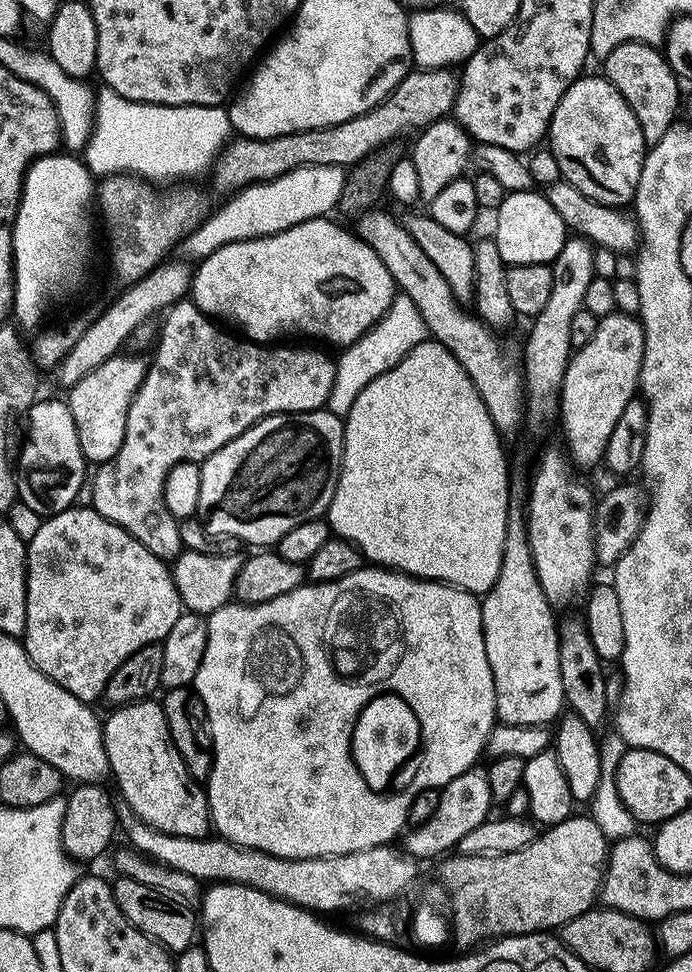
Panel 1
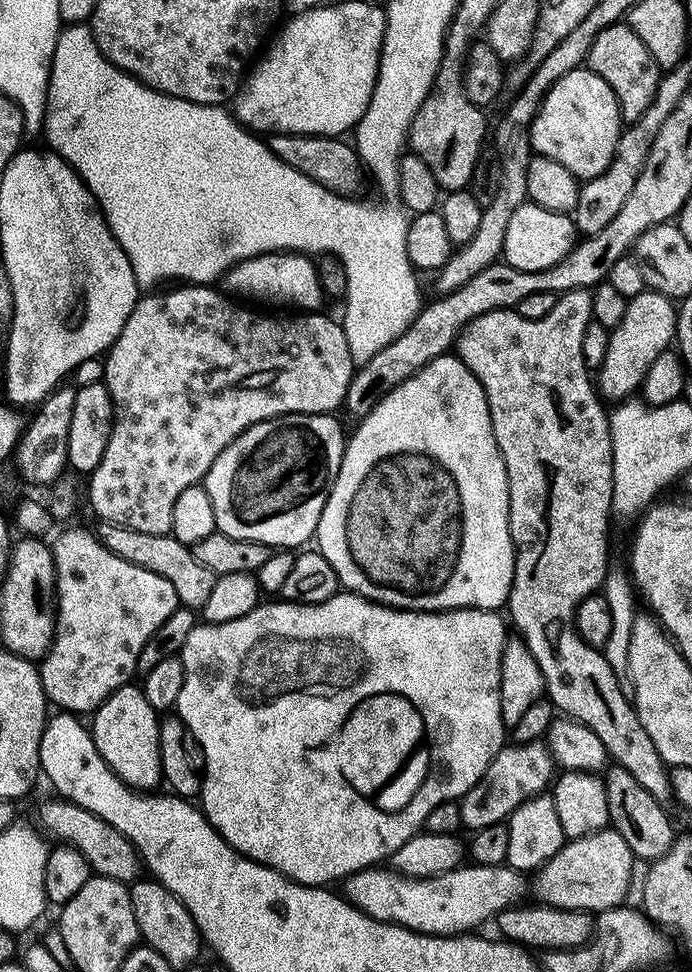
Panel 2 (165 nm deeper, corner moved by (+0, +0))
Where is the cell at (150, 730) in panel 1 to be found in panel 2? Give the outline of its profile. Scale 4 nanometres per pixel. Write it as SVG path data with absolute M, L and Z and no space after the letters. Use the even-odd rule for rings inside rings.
M129 682L116 689L91 717L90 731L98 754L114 770L114 774L123 784L137 790L156 790L162 784L160 770L160 743L158 730L160 716L156 708L146 702L143 687Z

